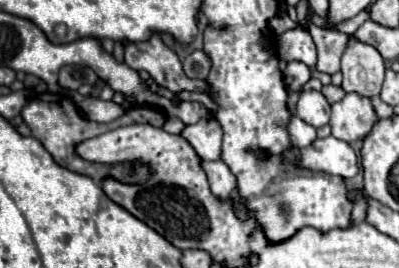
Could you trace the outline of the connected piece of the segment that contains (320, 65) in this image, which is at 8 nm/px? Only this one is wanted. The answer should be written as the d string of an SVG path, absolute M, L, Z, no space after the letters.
M309 25L309 33L317 45L317 71L333 75L339 71L339 61L347 45L347 35L339 31L325 31L315 25Z

